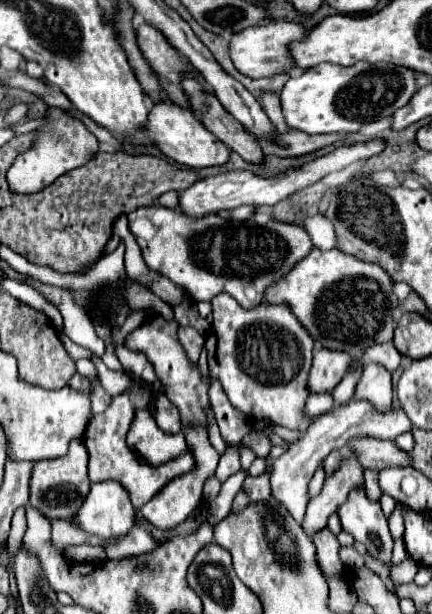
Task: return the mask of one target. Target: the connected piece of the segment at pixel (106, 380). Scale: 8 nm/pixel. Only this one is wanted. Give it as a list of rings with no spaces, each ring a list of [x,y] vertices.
[[[94,355],[92,361],[94,361],[94,365],[96,365],[98,373],[100,373],[100,385],[106,389],[106,393],[110,393],[110,396],[112,397],[124,393],[124,389],[130,385],[132,379],[130,379],[126,373],[110,371],[110,369],[102,363],[102,359],[100,359],[98,355]]]

